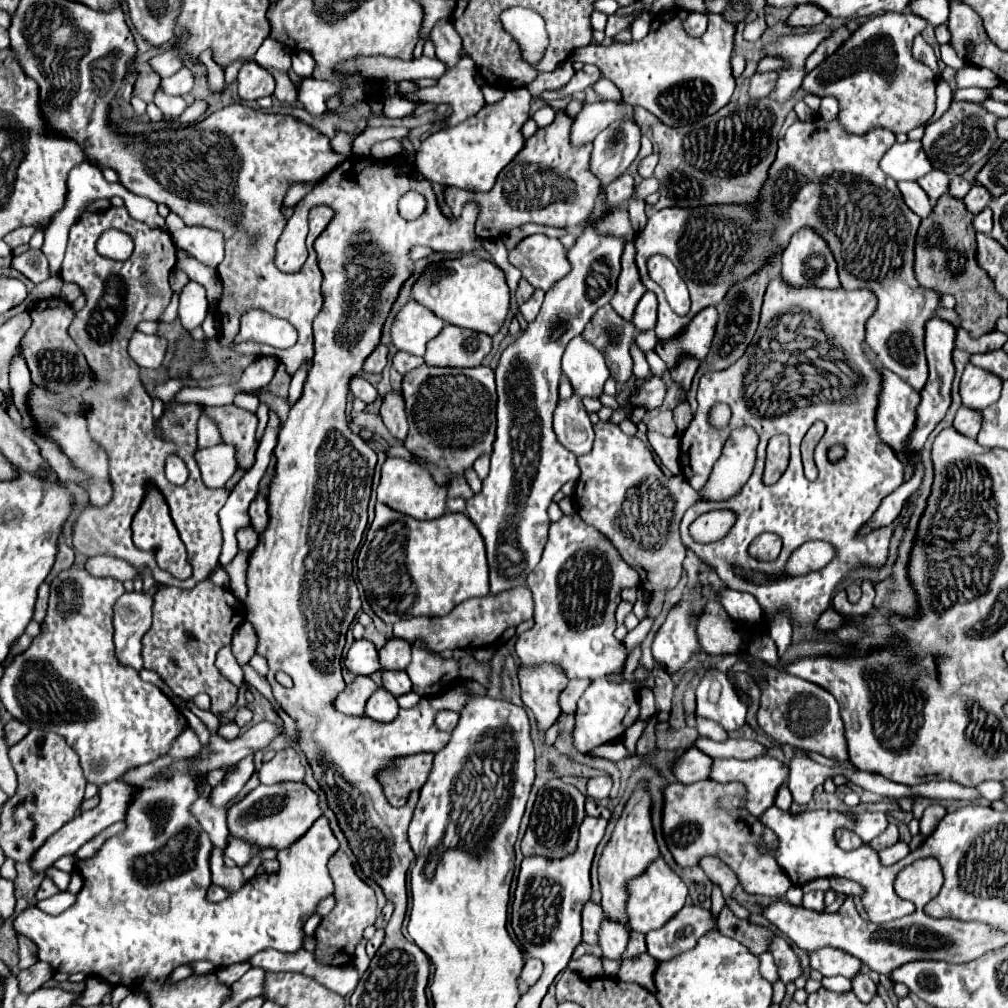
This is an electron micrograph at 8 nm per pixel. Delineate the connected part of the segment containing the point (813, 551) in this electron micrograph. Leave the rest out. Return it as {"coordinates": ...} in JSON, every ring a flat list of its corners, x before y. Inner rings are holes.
{"coordinates":[[809,541,799,546,787,560,783,574,785,576,805,575,825,567,835,556,831,544,823,541]]}

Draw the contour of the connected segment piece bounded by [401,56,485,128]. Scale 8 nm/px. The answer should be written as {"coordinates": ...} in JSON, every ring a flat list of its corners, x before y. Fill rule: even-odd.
{"coordinates":[[463,56,457,68,447,70,443,78,437,80,431,88,417,88,411,94,401,94,409,102,423,102,423,104,448,104,453,108,444,128,455,126,469,116,475,116,483,106,483,92,475,82,475,62,469,56]]}

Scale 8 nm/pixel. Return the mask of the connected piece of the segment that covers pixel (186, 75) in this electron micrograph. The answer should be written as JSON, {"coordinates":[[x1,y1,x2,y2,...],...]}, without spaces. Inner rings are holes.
{"coordinates":[[181,68,181,70,175,73,175,76,163,78,160,85,163,86,163,90,165,90,167,94,182,96,189,93,189,90,193,88,193,82,195,82,193,74,191,74,187,68]]}

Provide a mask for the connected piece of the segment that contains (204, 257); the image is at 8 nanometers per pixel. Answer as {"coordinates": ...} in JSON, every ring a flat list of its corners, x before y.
{"coordinates":[[185,226,181,230,175,230,171,236,175,246,183,248,199,262,217,266,223,260,225,240,219,230,211,230,203,226]]}

